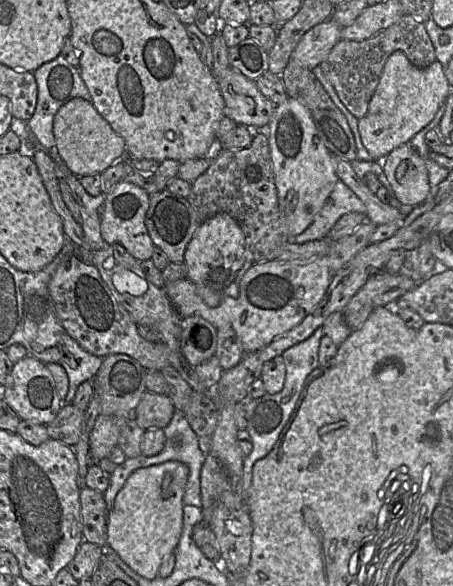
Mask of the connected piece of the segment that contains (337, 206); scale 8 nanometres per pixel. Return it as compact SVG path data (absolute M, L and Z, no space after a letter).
M338 178L332 192L321 210L315 215L312 223L290 240L295 243L304 243L327 238L339 218L350 212L366 214L366 207L361 199Z

